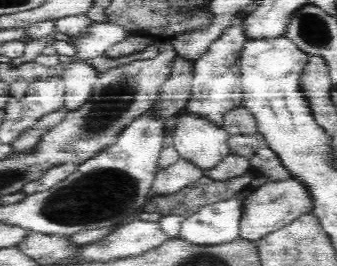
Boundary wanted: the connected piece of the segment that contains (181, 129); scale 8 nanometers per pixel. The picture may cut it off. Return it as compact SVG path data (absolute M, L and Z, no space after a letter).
M182 113L174 119L179 121L171 146L177 150L181 159L198 169L212 170L231 154L228 144L230 134L225 129L190 115L182 117Z

